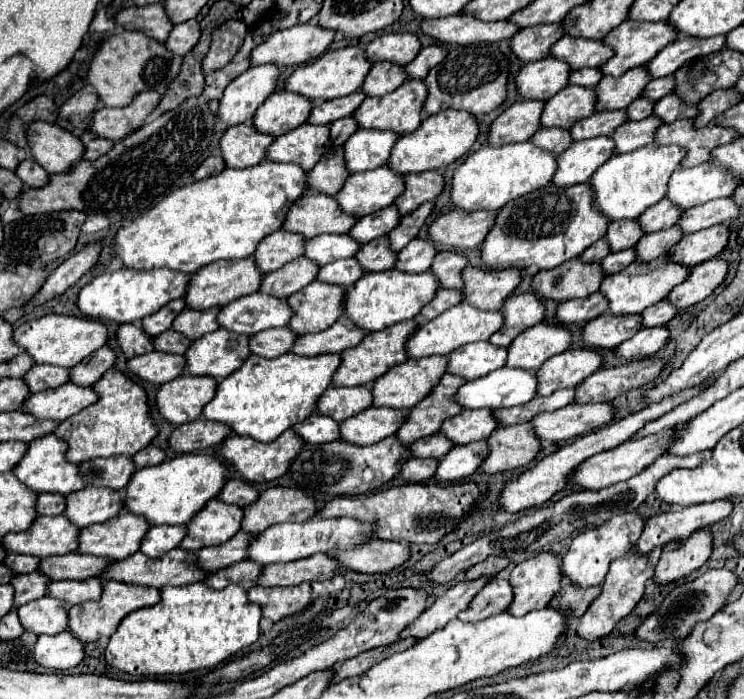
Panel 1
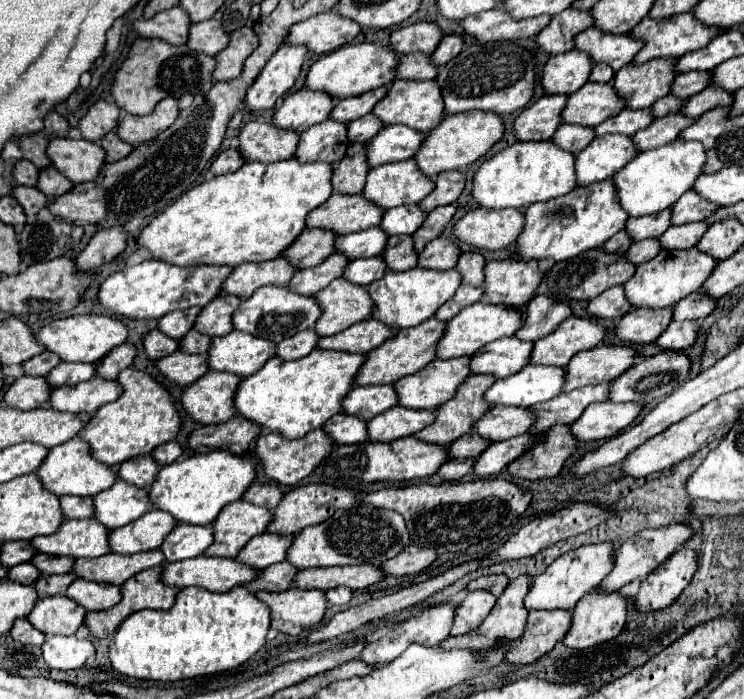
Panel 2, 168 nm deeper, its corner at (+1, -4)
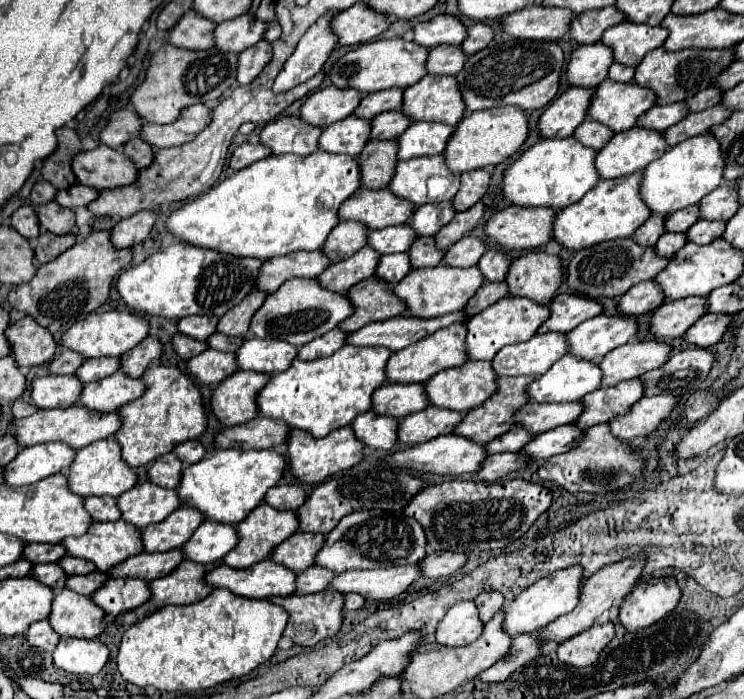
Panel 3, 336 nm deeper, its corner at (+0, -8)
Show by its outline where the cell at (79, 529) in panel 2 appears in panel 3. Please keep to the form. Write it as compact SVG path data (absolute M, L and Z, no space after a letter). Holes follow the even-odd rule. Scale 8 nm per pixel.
M125 520L95 522L87 534L65 538L63 544L69 548L71 556L91 560L101 572L107 572L129 556L143 552L141 530L129 522L125 524Z

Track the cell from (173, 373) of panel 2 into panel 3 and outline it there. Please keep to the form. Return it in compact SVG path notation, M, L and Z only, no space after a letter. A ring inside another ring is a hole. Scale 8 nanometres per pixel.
M205 350L201 356L195 356L193 360L187 362L191 376L199 384L221 384L227 376L239 370L235 352L219 352L219 350Z

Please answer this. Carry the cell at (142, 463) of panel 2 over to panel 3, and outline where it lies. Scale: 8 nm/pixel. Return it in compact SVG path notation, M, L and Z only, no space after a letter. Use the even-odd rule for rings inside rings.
M165 454L157 458L149 468L151 482L163 488L177 488L183 474L183 462L175 454Z

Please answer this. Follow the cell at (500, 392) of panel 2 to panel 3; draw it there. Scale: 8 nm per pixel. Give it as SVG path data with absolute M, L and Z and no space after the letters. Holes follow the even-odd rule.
M565 354L527 388L527 394L533 402L573 402L597 388L601 388L599 364Z

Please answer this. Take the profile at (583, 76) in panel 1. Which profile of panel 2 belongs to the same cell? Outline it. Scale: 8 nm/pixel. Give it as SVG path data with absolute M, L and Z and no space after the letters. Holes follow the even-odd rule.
M594 64L592 72L590 72L592 82L610 82L612 76L614 76L614 70L608 64Z

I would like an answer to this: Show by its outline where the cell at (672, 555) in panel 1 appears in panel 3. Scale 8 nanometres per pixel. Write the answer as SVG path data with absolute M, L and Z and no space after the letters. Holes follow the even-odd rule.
M653 578L641 582L625 596L619 608L619 622L627 632L637 632L641 628L653 626L665 618L679 602L679 586L673 578Z

